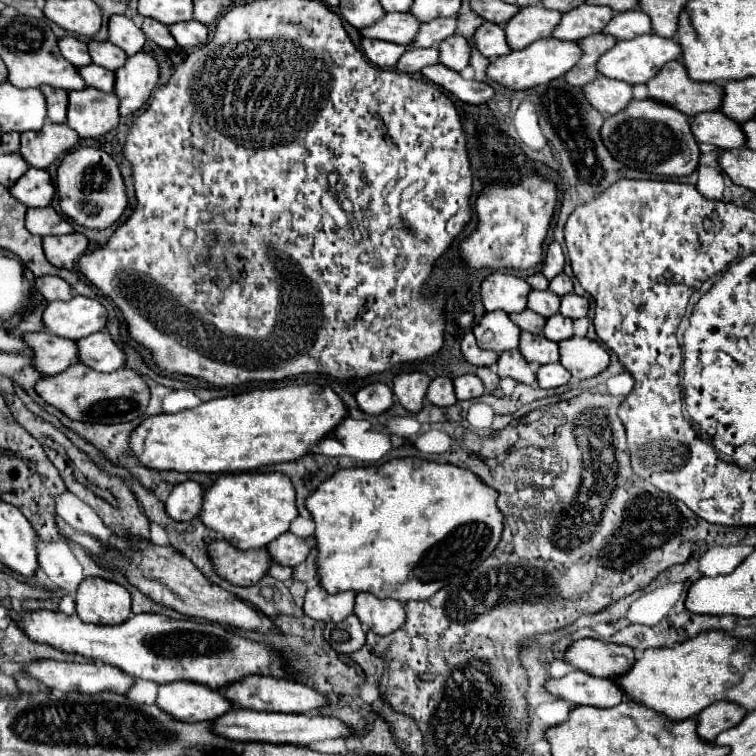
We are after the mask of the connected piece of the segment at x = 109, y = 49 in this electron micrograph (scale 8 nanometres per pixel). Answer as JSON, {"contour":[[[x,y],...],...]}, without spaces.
{"contour":[[[89,41],[89,55],[95,65],[101,65],[109,71],[119,69],[127,59],[127,55],[111,41]]]}

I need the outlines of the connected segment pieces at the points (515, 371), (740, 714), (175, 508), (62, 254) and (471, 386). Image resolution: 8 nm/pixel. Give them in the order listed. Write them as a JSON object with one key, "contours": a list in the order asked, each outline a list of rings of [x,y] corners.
{"contours":[[[[517,349],[501,353],[501,357],[497,359],[497,375],[511,377],[511,379],[525,383],[525,385],[531,385],[531,387],[537,385],[533,367],[523,359],[523,355]]],[[[713,703],[699,713],[697,733],[701,735],[701,739],[713,741],[721,731],[739,725],[745,715],[747,711],[743,711],[743,707],[739,707],[737,703]]],[[[195,481],[179,483],[165,499],[165,511],[173,521],[191,521],[199,515],[203,501],[203,489]]],[[[81,233],[71,235],[59,235],[59,237],[43,237],[43,251],[47,255],[47,261],[55,267],[73,269],[77,259],[87,249],[87,237]]],[[[463,375],[463,377],[457,377],[453,381],[455,385],[455,395],[459,401],[465,401],[465,399],[479,399],[483,393],[485,393],[485,387],[481,383],[481,379],[477,375]]]]}

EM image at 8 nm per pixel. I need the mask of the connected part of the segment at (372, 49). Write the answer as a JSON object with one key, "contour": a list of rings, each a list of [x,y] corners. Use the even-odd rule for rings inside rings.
{"contour":[[[363,39],[361,47],[363,47],[365,57],[381,69],[385,69],[385,67],[393,69],[395,63],[399,61],[399,57],[407,51],[403,45],[387,43],[387,41],[379,41],[379,39]]]}

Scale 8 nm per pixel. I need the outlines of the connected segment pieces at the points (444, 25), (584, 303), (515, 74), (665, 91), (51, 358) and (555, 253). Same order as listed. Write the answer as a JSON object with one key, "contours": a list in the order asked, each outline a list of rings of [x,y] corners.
{"contours":[[[[447,17],[447,19],[433,19],[431,23],[423,23],[419,27],[417,37],[413,39],[413,49],[425,49],[425,47],[435,47],[443,39],[451,37],[457,27],[457,17]]],[[[567,293],[561,297],[561,309],[559,313],[569,317],[569,319],[579,319],[585,317],[589,311],[589,301],[585,297],[579,297],[575,293]]],[[[539,39],[531,45],[527,45],[521,51],[511,51],[507,55],[501,55],[497,59],[493,59],[487,67],[487,77],[507,89],[513,91],[521,91],[521,89],[531,89],[535,85],[543,85],[549,83],[551,79],[557,79],[561,75],[565,75],[581,57],[579,45],[571,43],[571,41],[557,41],[557,39]]],[[[669,61],[647,83],[649,99],[671,105],[693,117],[697,113],[715,111],[723,99],[723,89],[715,83],[691,81],[681,61]]],[[[49,331],[25,333],[21,339],[33,353],[33,369],[41,375],[57,375],[77,361],[77,345],[71,339],[57,337]]],[[[551,241],[549,247],[547,247],[547,251],[545,251],[545,259],[543,259],[541,273],[547,279],[553,279],[553,277],[557,277],[563,271],[563,265],[565,265],[565,257],[563,257],[561,245],[557,241]]]]}

